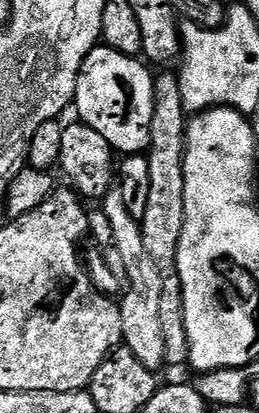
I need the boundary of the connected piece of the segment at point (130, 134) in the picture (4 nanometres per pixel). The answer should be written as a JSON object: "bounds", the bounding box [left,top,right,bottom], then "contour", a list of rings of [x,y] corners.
{"bounds":[74,46,154,156],"contour":[[[97,46],[93,48],[92,53],[82,62],[82,70],[80,77],[76,83],[76,98],[74,101],[74,112],[78,115],[79,123],[90,126],[90,130],[98,130],[98,134],[102,134],[102,138],[106,138],[106,142],[112,148],[113,153],[123,154],[124,156],[135,156],[137,154],[147,153],[148,143],[150,142],[150,122],[154,118],[154,72],[151,67],[143,59],[135,56],[127,56],[126,54],[118,54],[118,50]]]}

